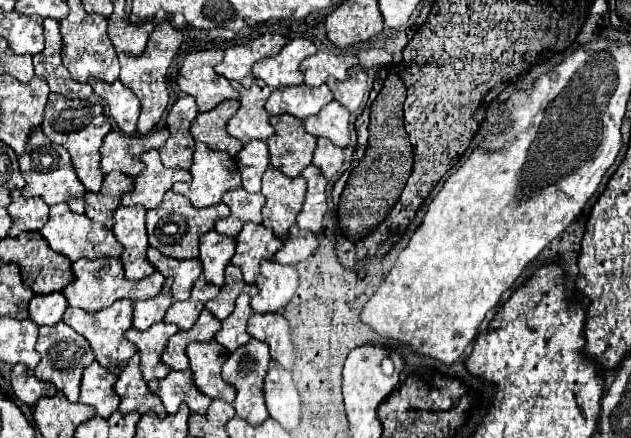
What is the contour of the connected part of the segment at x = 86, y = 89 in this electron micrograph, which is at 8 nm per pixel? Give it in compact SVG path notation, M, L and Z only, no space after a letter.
M44 20L44 38L46 48L34 56L36 76L44 76L50 84L50 90L68 98L88 98L92 94L90 84L80 84L72 80L68 68L62 64L62 34L58 20Z

